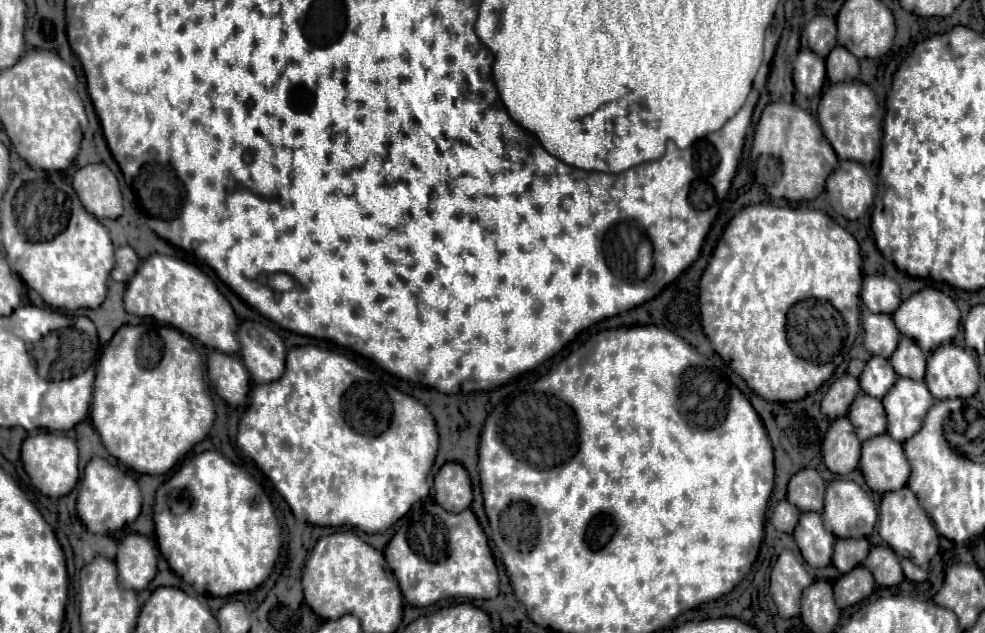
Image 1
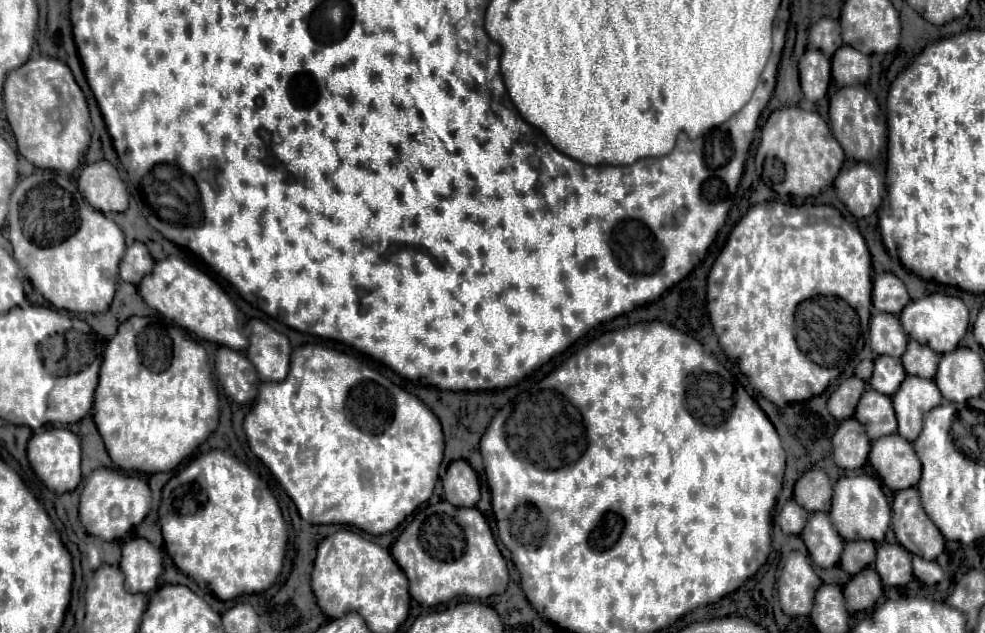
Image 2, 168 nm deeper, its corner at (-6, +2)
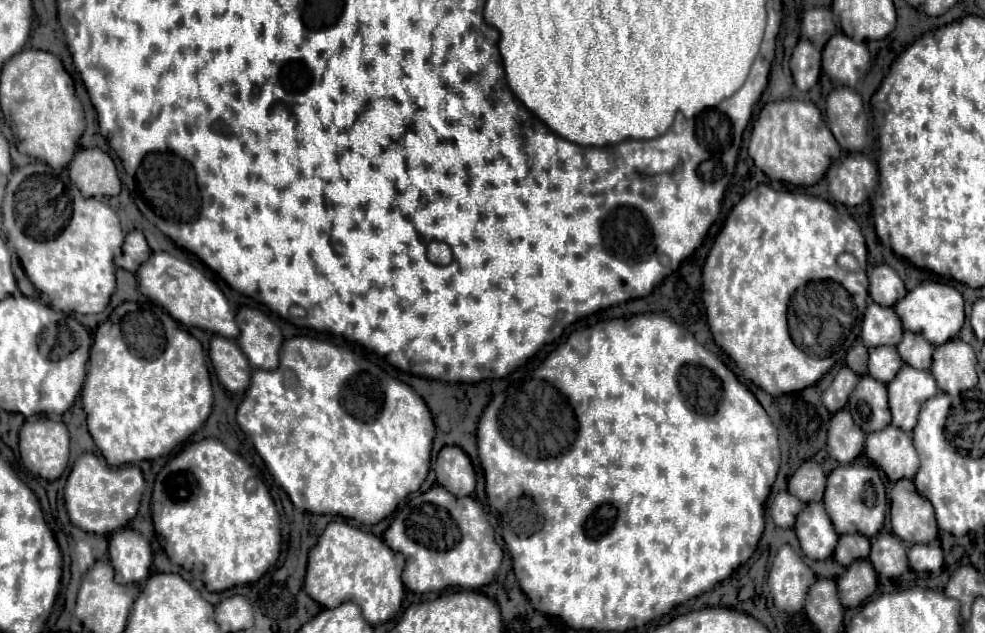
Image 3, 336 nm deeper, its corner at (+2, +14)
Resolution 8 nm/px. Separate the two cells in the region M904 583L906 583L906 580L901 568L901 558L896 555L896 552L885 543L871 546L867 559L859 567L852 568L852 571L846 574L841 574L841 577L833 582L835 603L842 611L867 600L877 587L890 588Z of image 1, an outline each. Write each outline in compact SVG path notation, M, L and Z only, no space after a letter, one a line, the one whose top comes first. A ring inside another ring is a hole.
M885 543L871 546L867 559L861 565L870 570L878 588L890 588L906 583L901 558Z
M860 564L833 582L835 603L842 611L867 600L876 588L872 573Z

